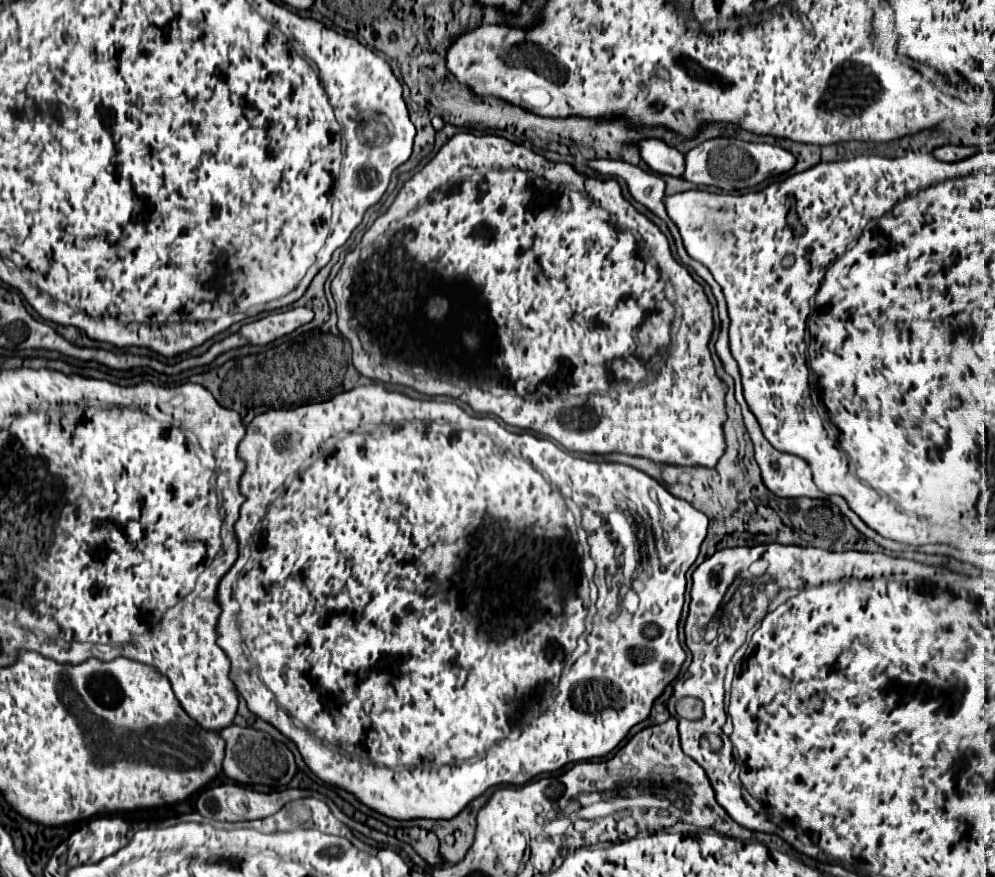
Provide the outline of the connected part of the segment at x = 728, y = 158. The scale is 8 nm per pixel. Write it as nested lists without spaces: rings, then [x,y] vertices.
[[[716,137],[700,143],[698,147],[686,153],[686,171],[682,177],[696,185],[716,185],[726,191],[736,191],[736,189],[754,187],[772,175],[786,173],[794,165],[796,165],[796,157],[778,145],[748,143],[734,137]]]

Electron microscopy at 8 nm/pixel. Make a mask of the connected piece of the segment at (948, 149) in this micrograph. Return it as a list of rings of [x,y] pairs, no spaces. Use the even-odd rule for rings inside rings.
[[[944,145],[944,147],[938,147],[934,149],[934,157],[940,159],[940,161],[958,161],[958,159],[964,159],[966,155],[972,155],[970,151],[978,151],[978,149],[966,149],[966,147],[954,147],[954,145]]]

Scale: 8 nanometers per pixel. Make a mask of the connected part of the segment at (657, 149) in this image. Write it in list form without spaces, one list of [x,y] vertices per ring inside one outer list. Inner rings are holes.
[[[640,139],[634,143],[640,151],[642,161],[660,175],[672,175],[672,177],[680,177],[682,169],[684,169],[684,155],[666,145],[660,139]]]

